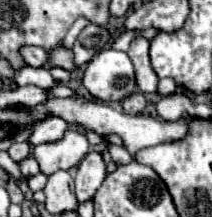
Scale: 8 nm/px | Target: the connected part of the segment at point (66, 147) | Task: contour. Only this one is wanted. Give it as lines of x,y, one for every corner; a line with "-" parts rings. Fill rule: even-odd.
67,129
61,141
33,147
33,157
39,161
41,173
45,175
51,175
59,169
77,167
87,153
89,153
89,141
85,133
77,129

